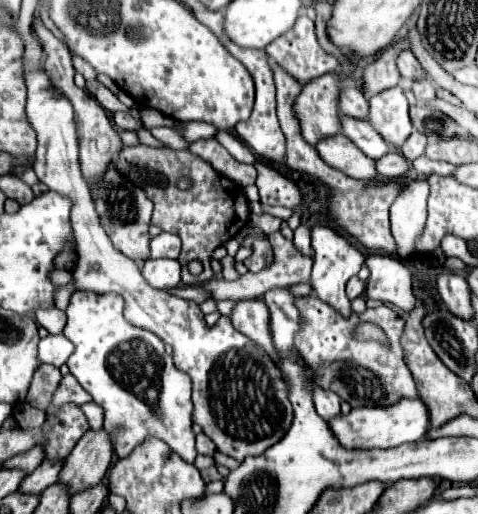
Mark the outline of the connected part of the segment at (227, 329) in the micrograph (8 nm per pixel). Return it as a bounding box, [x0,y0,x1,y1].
[25,72,291,462]

